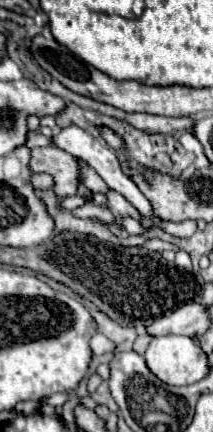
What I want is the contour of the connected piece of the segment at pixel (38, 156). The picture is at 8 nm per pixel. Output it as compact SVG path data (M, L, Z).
M55 146L45 148L33 148L31 160L29 160L31 172L47 172L53 176L55 184L53 190L57 196L73 196L77 194L77 182L79 182L79 164L75 158Z

